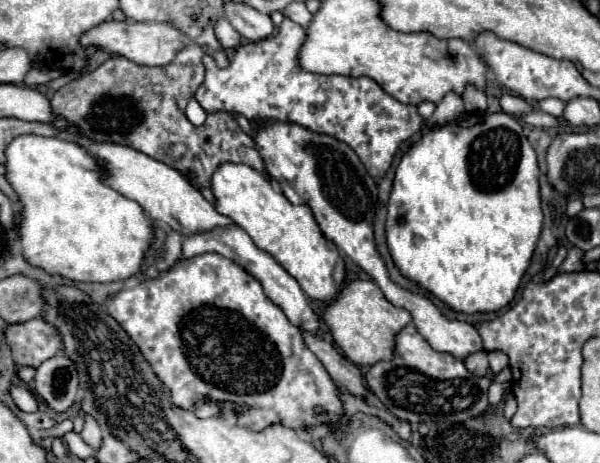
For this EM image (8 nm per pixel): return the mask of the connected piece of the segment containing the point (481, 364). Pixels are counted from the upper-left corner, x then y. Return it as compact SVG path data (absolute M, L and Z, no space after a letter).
M481 351L481 353L469 355L469 357L465 359L465 367L467 367L469 373L483 377L483 375L487 373L487 369L489 369L489 365L487 365L487 353Z

